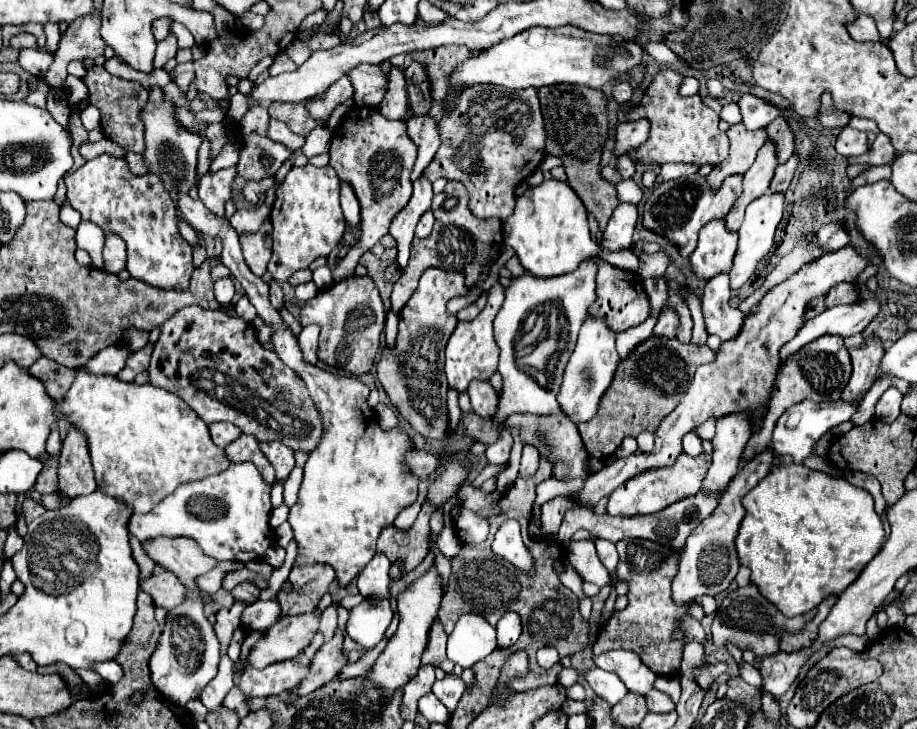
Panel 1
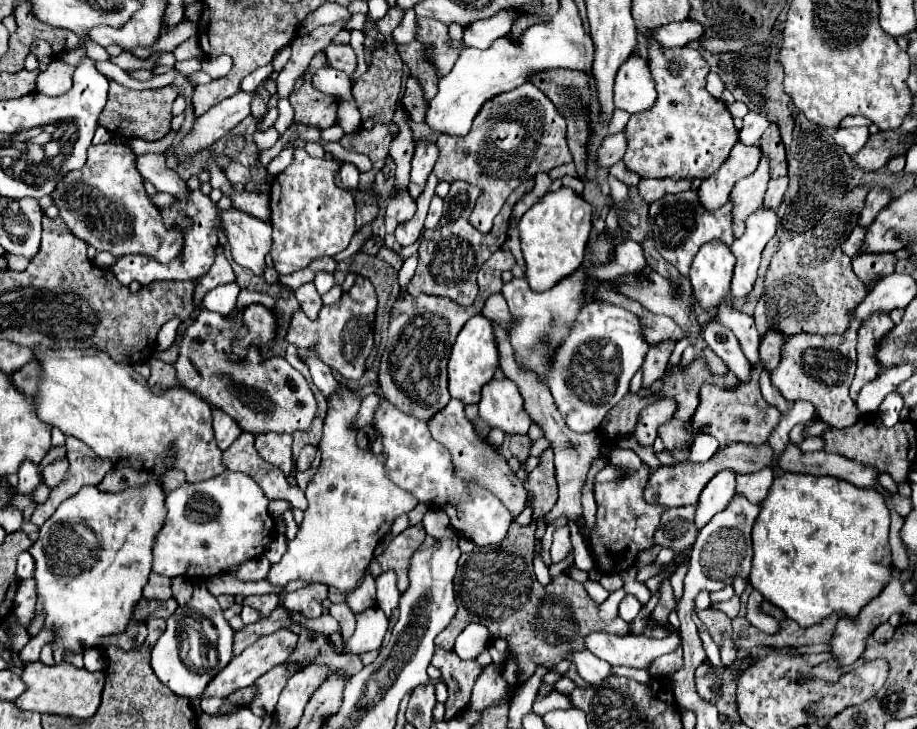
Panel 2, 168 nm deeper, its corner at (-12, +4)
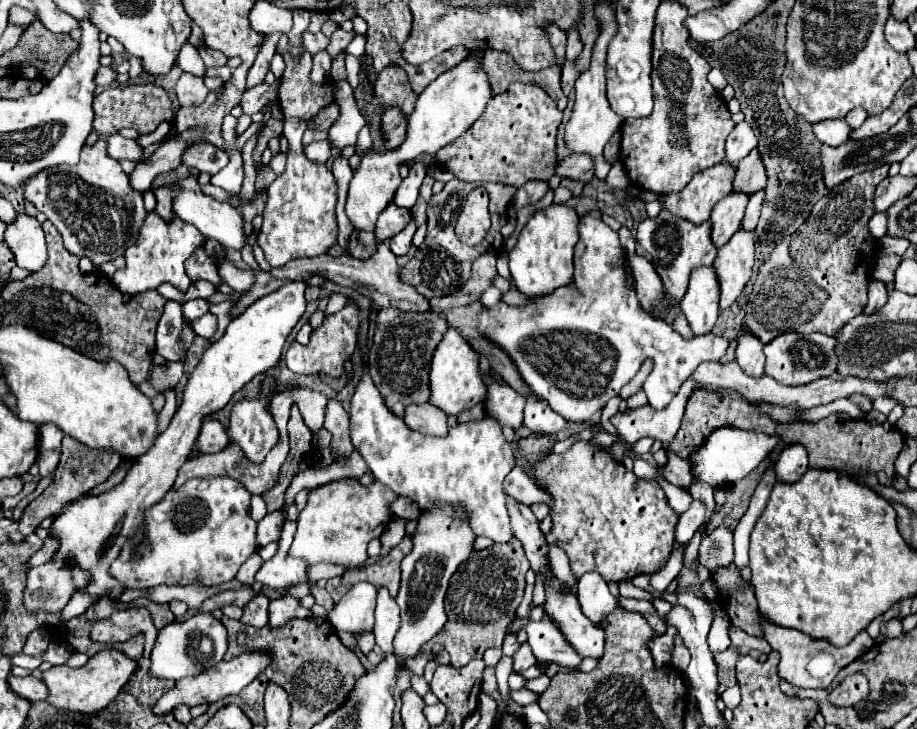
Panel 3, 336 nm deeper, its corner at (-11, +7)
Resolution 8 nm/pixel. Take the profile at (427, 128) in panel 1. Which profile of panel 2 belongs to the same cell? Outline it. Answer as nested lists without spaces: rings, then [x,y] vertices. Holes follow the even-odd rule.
[[[421,143],[415,149],[415,157],[411,163],[411,181],[409,181],[409,195],[417,199],[427,183],[429,173],[433,171],[433,165],[437,161],[437,147],[435,143]]]

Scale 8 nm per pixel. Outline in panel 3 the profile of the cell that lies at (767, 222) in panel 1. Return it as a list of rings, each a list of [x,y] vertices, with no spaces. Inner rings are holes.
[[[740,228],[720,250],[714,268],[720,280],[720,308],[728,308],[744,290],[754,266],[754,230]]]

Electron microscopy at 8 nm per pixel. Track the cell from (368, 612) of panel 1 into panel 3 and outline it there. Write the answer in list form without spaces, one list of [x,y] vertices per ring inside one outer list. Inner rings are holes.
[[[366,632],[364,636],[354,636],[354,640],[356,640],[356,646],[360,648],[362,654],[372,652],[372,648],[376,646],[376,642],[374,642],[374,632]]]

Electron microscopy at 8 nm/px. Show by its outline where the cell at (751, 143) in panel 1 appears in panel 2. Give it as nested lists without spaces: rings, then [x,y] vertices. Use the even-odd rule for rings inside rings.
[[[737,143],[729,155],[729,159],[721,165],[717,173],[713,173],[709,179],[703,179],[697,197],[699,203],[707,211],[715,211],[723,207],[729,201],[729,191],[733,185],[755,171],[757,163],[761,161],[761,149],[759,147],[745,147],[743,143]]]

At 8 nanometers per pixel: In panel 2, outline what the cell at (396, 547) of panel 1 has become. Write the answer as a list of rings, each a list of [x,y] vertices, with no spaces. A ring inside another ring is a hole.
[[[421,523],[415,525],[415,527],[409,527],[407,531],[399,533],[387,545],[383,555],[375,557],[367,565],[367,571],[371,573],[373,579],[377,579],[385,571],[395,571],[397,573],[397,589],[399,589],[399,593],[403,593],[407,589],[407,585],[409,585],[409,579],[407,579],[409,557],[413,555],[413,551],[417,551],[421,547],[423,539],[425,539],[425,531],[423,531]]]

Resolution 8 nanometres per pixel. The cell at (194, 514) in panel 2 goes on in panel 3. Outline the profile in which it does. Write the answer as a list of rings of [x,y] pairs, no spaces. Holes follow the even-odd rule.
[[[228,476],[216,478],[192,478],[182,488],[170,490],[156,506],[146,510],[146,532],[150,538],[150,550],[136,554],[130,544],[124,544],[120,558],[112,564],[110,572],[124,582],[126,588],[152,588],[160,584],[222,584],[236,578],[238,568],[258,550],[256,544],[256,520],[250,516],[252,494],[236,480]]]

